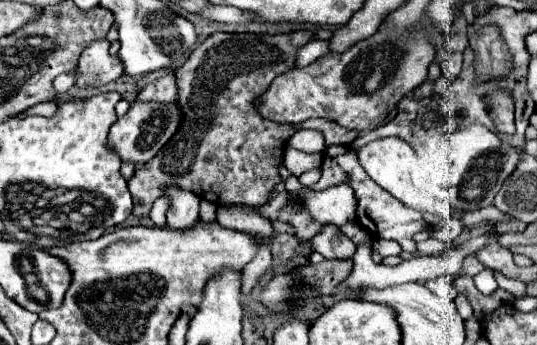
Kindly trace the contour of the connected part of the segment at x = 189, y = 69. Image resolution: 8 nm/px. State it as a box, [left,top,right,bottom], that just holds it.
[127,30,313,216]

